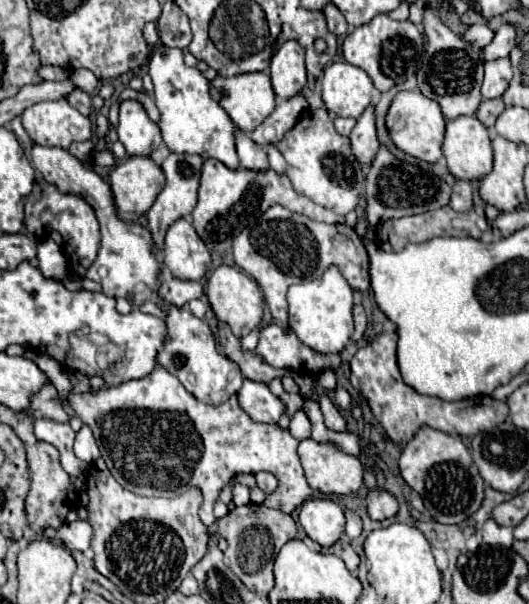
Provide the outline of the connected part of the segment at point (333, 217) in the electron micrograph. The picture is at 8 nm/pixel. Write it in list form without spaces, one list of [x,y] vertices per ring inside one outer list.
[[[206,159],[202,165],[202,175],[200,175],[200,189],[198,189],[198,205],[192,211],[192,225],[196,229],[196,233],[200,235],[200,239],[204,241],[204,245],[210,251],[218,251],[224,253],[228,249],[232,249],[232,239],[252,221],[258,219],[268,207],[272,205],[282,205],[286,209],[290,209],[292,213],[300,213],[306,215],[314,221],[324,222],[328,224],[344,224],[345,217],[336,214],[326,207],[320,207],[316,203],[312,203],[308,197],[300,195],[294,191],[290,179],[278,177],[272,169],[266,173],[256,173],[256,171],[232,171],[228,167],[224,167],[220,161],[216,159]]]

